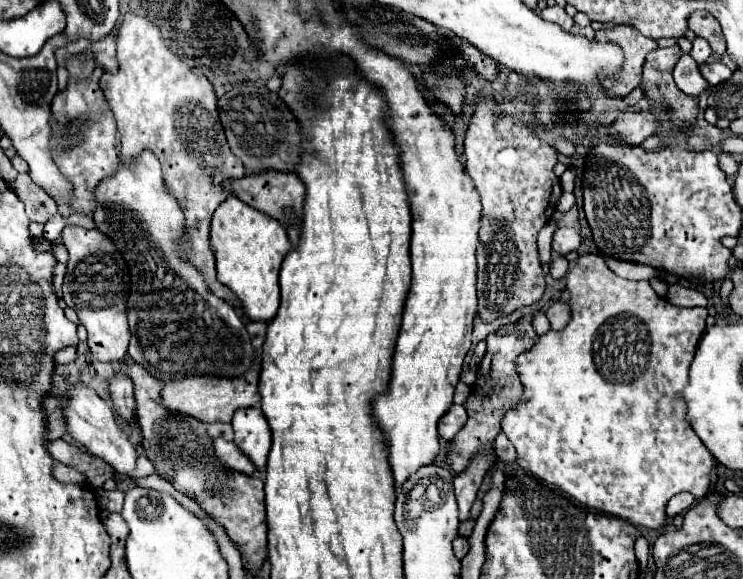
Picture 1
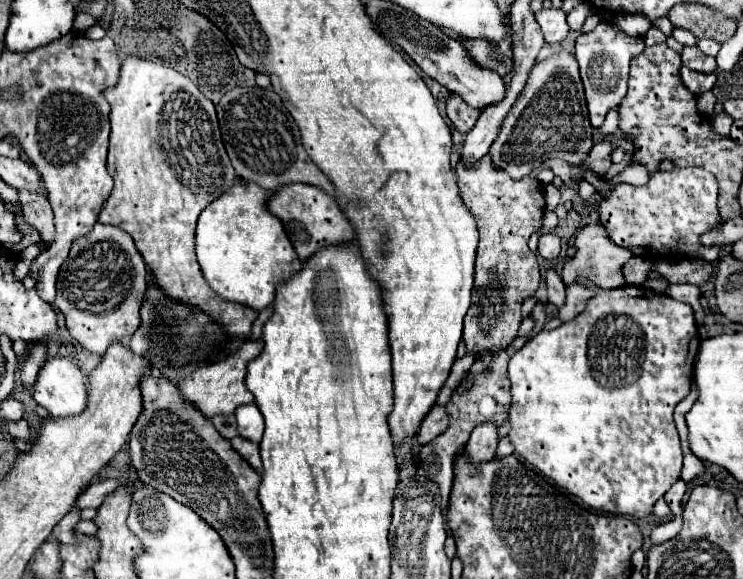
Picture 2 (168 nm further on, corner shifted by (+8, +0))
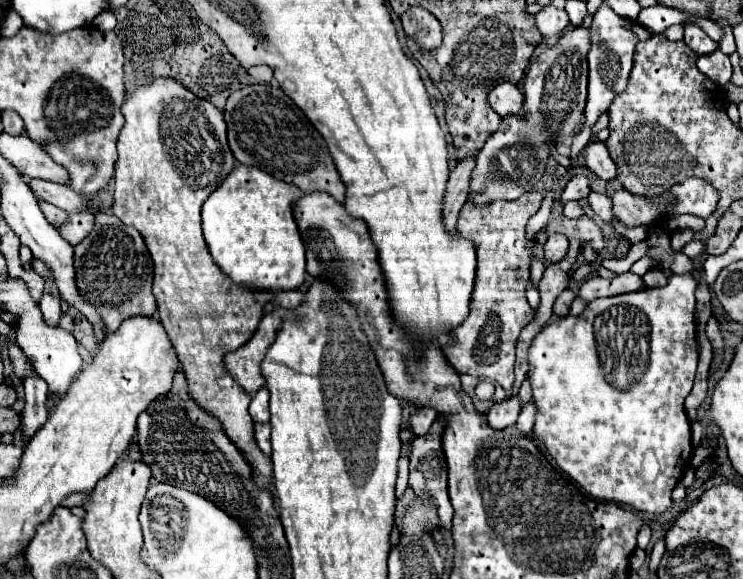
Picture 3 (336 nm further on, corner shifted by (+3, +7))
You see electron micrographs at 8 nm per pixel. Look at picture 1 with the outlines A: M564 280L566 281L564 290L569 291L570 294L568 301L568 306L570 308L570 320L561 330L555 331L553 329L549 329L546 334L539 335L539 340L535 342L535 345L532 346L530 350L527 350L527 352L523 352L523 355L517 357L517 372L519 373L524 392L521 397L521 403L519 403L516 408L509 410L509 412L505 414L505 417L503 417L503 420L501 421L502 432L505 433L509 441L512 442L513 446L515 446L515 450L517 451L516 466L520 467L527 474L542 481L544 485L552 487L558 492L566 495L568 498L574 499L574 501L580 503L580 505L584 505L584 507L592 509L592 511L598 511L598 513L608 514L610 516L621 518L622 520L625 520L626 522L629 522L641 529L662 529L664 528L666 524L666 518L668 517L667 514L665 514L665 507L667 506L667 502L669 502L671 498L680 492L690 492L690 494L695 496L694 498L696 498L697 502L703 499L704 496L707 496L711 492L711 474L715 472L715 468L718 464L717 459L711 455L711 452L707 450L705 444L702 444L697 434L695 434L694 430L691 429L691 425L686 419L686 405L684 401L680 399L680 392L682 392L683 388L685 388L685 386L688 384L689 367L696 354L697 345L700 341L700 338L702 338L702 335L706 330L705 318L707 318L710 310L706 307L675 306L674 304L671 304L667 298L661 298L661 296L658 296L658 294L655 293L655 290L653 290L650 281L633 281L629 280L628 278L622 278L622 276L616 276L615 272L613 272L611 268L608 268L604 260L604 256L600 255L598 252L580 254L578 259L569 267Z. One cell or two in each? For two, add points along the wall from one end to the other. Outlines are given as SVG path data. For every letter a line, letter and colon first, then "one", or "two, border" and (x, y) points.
A: one

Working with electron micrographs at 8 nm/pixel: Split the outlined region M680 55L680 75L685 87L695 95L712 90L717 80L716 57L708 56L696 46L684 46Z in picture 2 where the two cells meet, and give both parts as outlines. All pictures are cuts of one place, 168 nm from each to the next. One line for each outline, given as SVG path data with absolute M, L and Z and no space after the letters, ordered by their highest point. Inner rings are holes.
M684 46L680 55L682 58L682 65L696 70L696 72L711 74L711 72L716 72L718 69L716 57L708 56L696 46Z
M682 65L680 75L683 79L685 87L695 95L712 90L717 80L716 72L711 72L711 74L703 74L703 72L696 72L696 70L692 70L685 65Z

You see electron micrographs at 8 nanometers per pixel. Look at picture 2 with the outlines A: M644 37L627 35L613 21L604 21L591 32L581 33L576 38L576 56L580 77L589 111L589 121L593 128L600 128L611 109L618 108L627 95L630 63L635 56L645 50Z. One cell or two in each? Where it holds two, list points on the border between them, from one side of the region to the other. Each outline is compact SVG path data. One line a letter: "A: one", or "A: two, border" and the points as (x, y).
A: one

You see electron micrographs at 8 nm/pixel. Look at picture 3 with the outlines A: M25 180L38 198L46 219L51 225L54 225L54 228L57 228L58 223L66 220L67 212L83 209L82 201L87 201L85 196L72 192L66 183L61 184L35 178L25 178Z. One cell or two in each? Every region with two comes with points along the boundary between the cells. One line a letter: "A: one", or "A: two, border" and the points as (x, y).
A: two, border (39, 200), (50, 202), (56, 207), (61, 208), (65, 213)

